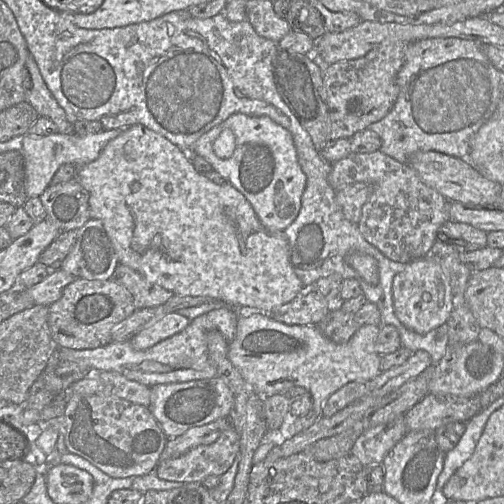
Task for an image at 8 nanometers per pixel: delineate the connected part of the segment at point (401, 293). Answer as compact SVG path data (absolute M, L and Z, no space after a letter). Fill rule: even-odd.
M427 256L406 264L405 269L393 278L392 291L396 317L407 329L423 335L447 323L452 309L450 281L442 267Z

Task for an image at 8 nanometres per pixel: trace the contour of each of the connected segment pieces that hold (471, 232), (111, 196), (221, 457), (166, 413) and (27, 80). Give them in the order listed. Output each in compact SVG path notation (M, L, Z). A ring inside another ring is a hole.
M448 220L437 233L437 240L451 243L461 251L472 252L487 247L487 233L469 224Z
M141 125L127 127L120 135L109 141L102 149L99 157L89 164L78 167L76 178L89 193L90 218L102 222L112 243L118 262L140 273L146 280L171 291L177 296L204 296L239 307L239 316L253 313L267 313L291 302L305 288L296 275L288 252L288 241L284 231L271 231L265 228L258 219L252 205L246 197L230 183L218 185L199 173L192 163L188 152L173 144L163 135Z
M229 426L214 443L197 446L175 459L159 461L155 473L167 481L202 483L209 476L226 473L239 451L238 434Z
M219 377L151 387L150 411L168 439L176 438L193 427L229 416L234 398L230 388Z
M30 53L24 65L23 88L25 101L35 108L39 116L51 119L56 124L59 133L74 134L73 123L67 119L64 109L49 90L35 58Z

